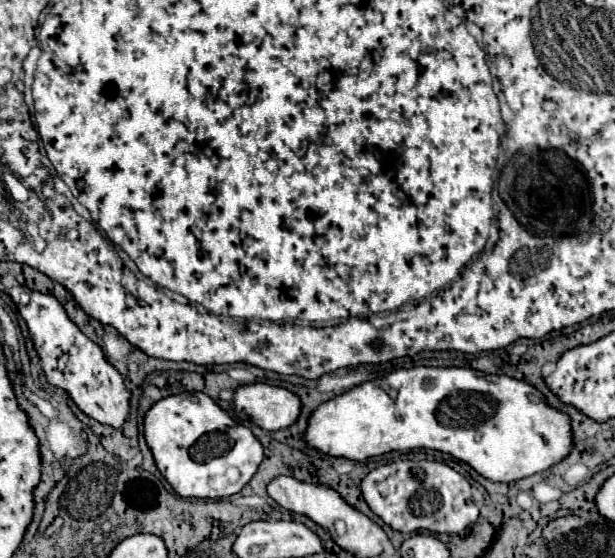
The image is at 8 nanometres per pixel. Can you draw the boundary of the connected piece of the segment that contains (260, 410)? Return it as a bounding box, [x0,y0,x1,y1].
[233,384,299,430]

